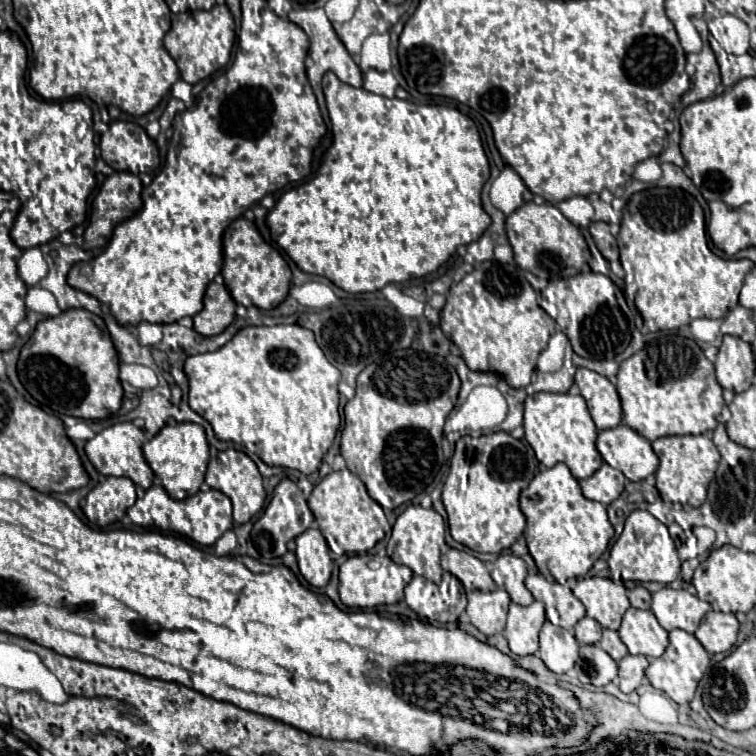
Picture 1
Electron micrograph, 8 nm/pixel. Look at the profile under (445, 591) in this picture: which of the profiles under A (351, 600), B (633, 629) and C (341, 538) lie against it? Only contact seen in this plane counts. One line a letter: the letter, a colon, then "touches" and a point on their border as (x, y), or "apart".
A: touches (405, 588)
B: apart
C: apart

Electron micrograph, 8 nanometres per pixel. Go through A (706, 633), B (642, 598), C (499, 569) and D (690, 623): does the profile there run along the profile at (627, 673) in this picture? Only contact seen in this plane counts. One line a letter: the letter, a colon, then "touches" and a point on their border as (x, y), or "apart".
A: apart
B: apart
C: apart
D: apart

